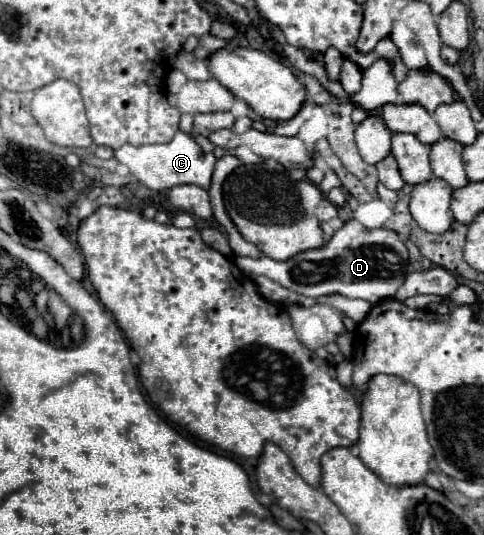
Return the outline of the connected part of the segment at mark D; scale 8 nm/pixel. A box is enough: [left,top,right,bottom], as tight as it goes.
[235,220,409,304]

